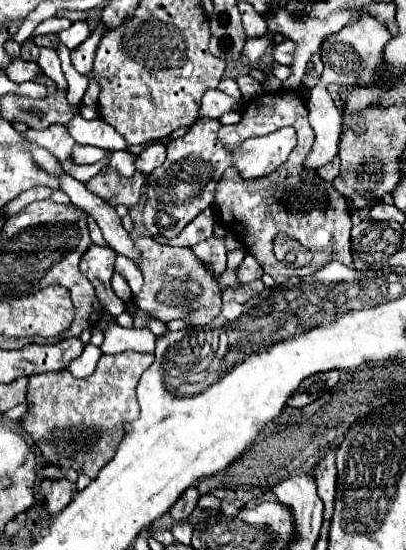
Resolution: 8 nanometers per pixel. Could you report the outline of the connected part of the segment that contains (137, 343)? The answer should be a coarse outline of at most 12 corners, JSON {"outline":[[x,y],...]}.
{"outline":[[111,318],[101,350],[153,354],[147,328],[123,328]]}

